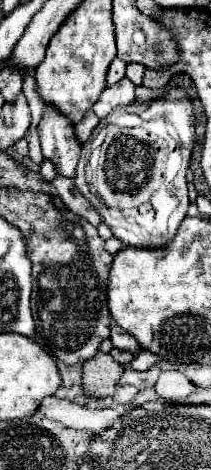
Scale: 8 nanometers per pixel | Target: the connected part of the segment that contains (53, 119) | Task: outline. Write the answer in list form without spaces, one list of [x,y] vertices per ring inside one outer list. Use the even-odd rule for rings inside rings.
[[[45,105],[43,117],[37,125],[37,133],[41,139],[43,157],[57,167],[59,175],[73,177],[81,151],[81,145],[75,139],[73,123],[61,111]]]

